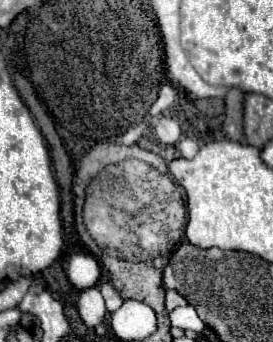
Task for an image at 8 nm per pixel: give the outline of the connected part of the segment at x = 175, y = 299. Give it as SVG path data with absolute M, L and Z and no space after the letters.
M166 290L166 310L168 312L172 312L174 308L178 308L178 306L186 306L188 302L178 294L178 292L174 292L174 290Z

